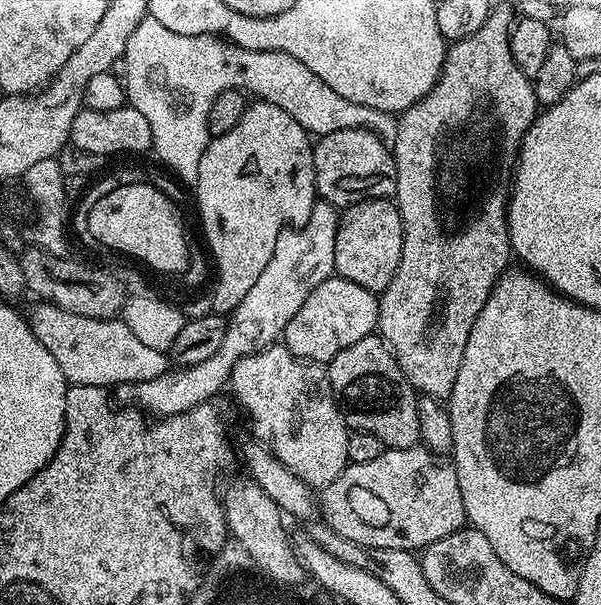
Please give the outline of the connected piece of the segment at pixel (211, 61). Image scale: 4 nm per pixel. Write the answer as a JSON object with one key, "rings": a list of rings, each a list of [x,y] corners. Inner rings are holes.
{"rings":[[[153,16],[146,17],[138,30],[130,34],[130,42],[126,42],[124,51],[123,67],[122,79],[127,103],[136,108],[138,114],[145,116],[146,122],[150,122],[151,151],[156,152],[157,158],[178,179],[185,180],[188,186],[196,183],[198,162],[202,162],[202,154],[210,139],[210,106],[214,106],[214,98],[218,98],[218,94],[231,88],[249,97],[270,102],[278,106],[278,110],[286,110],[286,114],[290,114],[290,118],[294,118],[298,126],[302,126],[316,138],[334,134],[334,130],[365,128],[385,142],[396,139],[397,117],[393,113],[374,110],[370,106],[358,106],[356,102],[342,98],[342,94],[334,94],[334,90],[330,90],[330,86],[326,86],[326,82],[322,82],[318,74],[313,74],[308,67],[302,66],[298,58],[290,58],[290,54],[285,52],[246,50],[218,36],[174,34],[174,30],[166,30],[166,26],[162,26],[162,22],[158,22]]]}

